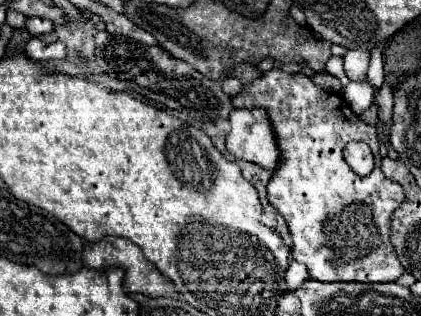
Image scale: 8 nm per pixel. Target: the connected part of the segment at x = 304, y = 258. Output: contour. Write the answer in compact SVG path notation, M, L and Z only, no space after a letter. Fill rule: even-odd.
M273 68L273 70L269 70L269 72L263 72L259 78L251 80L249 84L245 84L243 90L241 90L237 96L233 96L231 100L233 100L233 106L235 106L235 108L263 108L263 110L267 112L267 116L269 116L273 134L275 134L277 144L279 144L279 164L277 164L277 168L273 170L273 176L271 176L271 180L269 180L269 184L267 184L267 198L269 198L269 204L285 218L285 222L287 222L287 226L289 226L289 234L291 234L291 240L293 240L293 244L291 244L291 256L293 256L293 260L305 264L309 276L315 278L315 280L321 280L321 282L395 282L395 280L403 274L403 266L399 264L397 254L395 254L395 250L393 250L393 246L391 246L391 242L389 242L389 222L391 222L391 212L403 202L405 190L401 188L401 184L397 184L397 182L393 182L393 180L387 180L387 176L381 172L381 154L379 154L379 140L377 140L377 130L375 130L375 126L365 124L365 122L351 110L351 106L349 106L349 110L345 108L345 102L343 102L341 96L337 96L337 94L331 96L331 94L329 94L327 90L323 90L321 86L313 84L313 80L311 80L309 76L299 74L299 72L291 74L291 72L285 72L285 70L281 70L281 68ZM351 140L365 142L365 144L369 144L369 148L373 150L373 154L375 154L375 170L373 170L373 174L369 174L369 176L357 176L357 174L347 166L347 162L343 160L343 148L345 148L345 144L351 142Z

